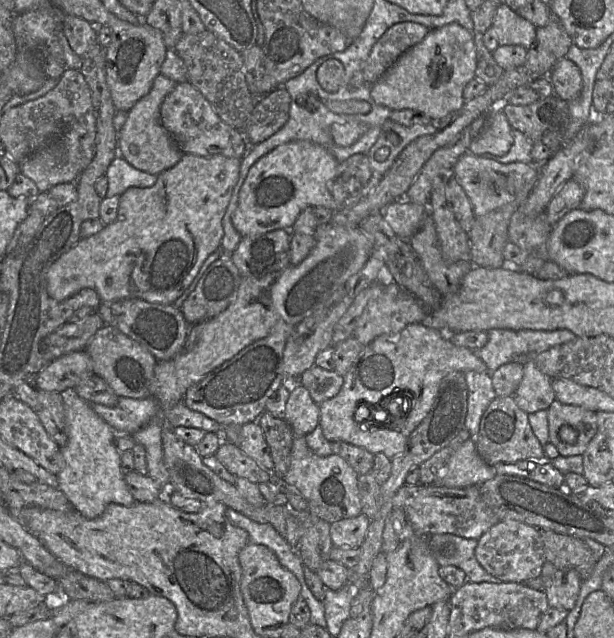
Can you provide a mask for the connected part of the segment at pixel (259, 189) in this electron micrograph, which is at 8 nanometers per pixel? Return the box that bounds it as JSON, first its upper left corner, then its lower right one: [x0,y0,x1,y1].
[232,140,364,237]

